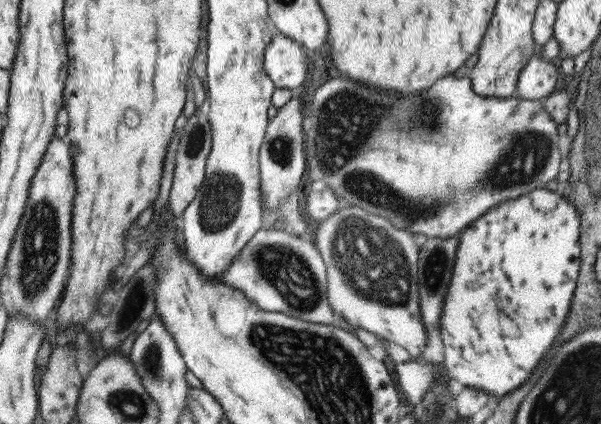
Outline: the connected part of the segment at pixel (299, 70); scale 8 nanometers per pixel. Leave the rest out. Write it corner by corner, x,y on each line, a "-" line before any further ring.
279,33
265,45
262,69
274,88
291,91
305,80
305,73
313,62
315,57
305,47

